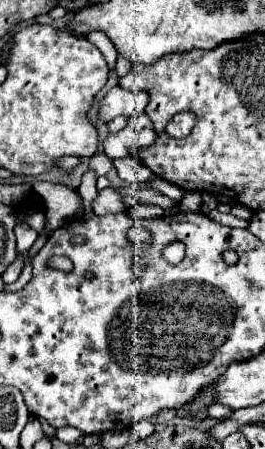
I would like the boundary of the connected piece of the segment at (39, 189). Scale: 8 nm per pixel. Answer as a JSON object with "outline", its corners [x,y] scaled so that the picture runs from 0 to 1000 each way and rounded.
{"outline":[[[128,403],[121,421],[174,452],[174,519],[196,519],[249,483],[272,483],[309,465],[309,443],[279,421],[189,403]]]}

